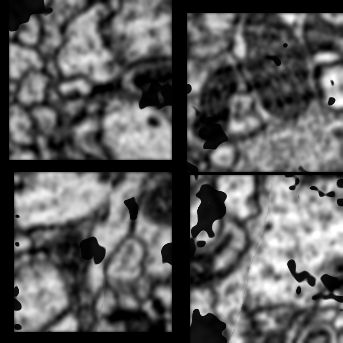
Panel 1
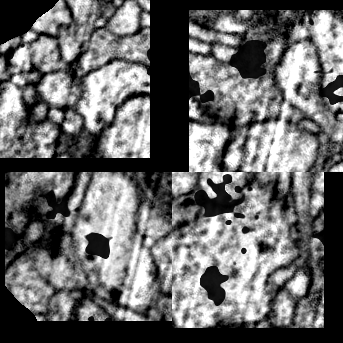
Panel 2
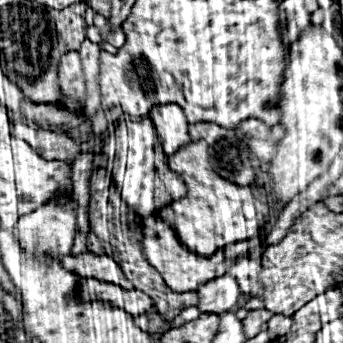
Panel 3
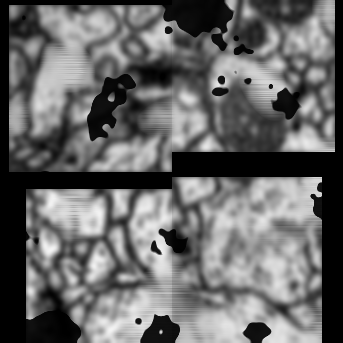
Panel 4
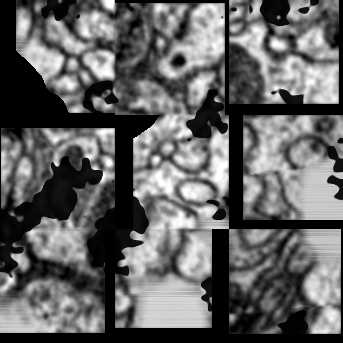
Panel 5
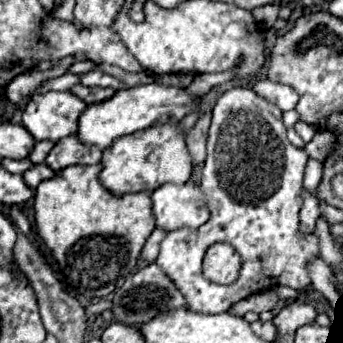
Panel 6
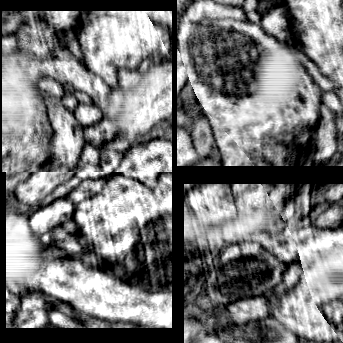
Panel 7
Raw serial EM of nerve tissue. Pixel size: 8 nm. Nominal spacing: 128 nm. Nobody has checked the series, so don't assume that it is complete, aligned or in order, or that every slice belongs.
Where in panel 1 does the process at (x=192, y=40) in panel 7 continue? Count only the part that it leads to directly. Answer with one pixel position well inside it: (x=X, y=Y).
(x=310, y=227)

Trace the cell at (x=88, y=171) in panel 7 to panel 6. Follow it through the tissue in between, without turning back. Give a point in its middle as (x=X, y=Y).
(x=66, y=152)

